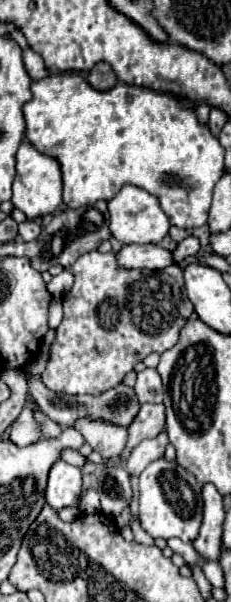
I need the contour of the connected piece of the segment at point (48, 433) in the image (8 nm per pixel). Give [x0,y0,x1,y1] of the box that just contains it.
[35,407,63,439]

